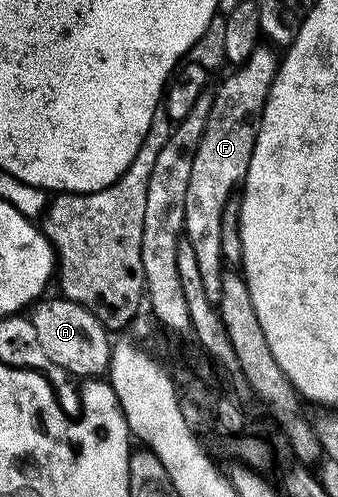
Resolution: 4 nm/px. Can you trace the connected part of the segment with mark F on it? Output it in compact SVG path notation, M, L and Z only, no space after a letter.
M260 44L254 52L250 52L241 66L231 71L233 74L221 80L220 87L212 94L212 111L206 132L202 132L202 144L198 144L198 156L194 156L194 165L190 171L190 184L186 187L183 237L190 248L194 248L202 285L206 287L206 296L210 296L214 303L219 303L222 296L222 276L226 269L226 259L222 252L222 212L230 196L237 193L248 174L256 131L260 129L260 117L264 115L264 105L276 79L277 65L277 51L271 45Z

